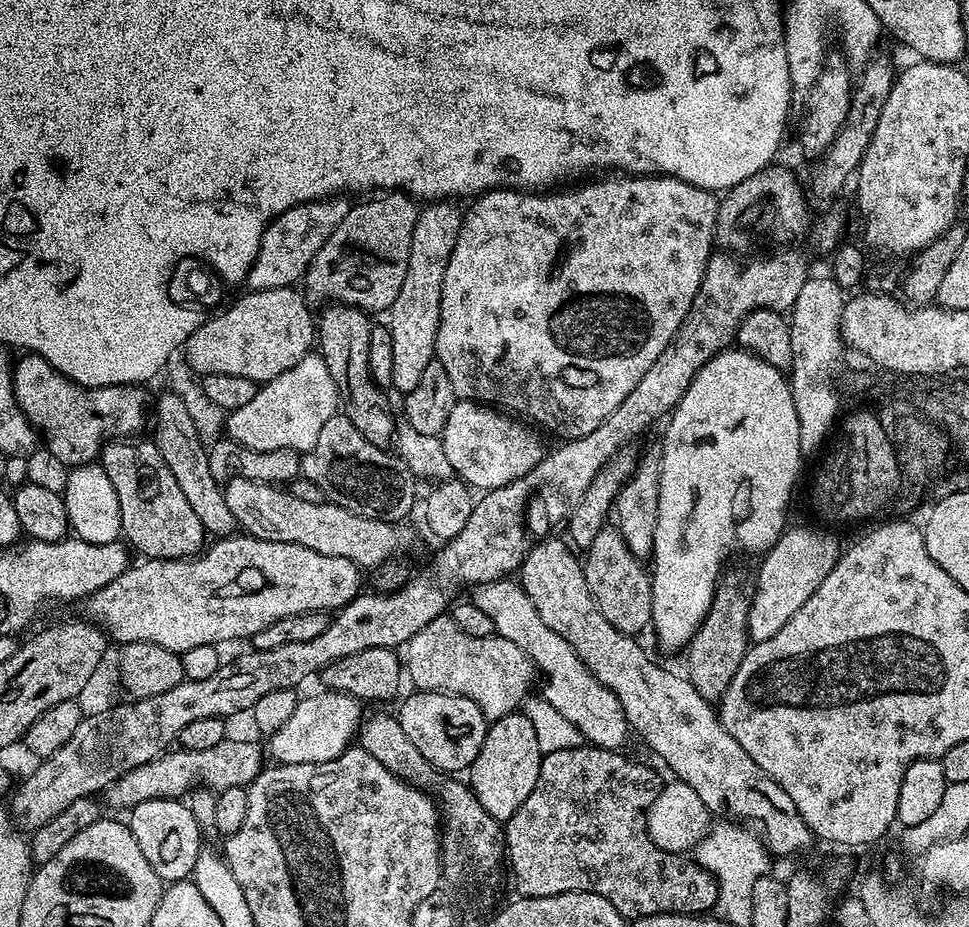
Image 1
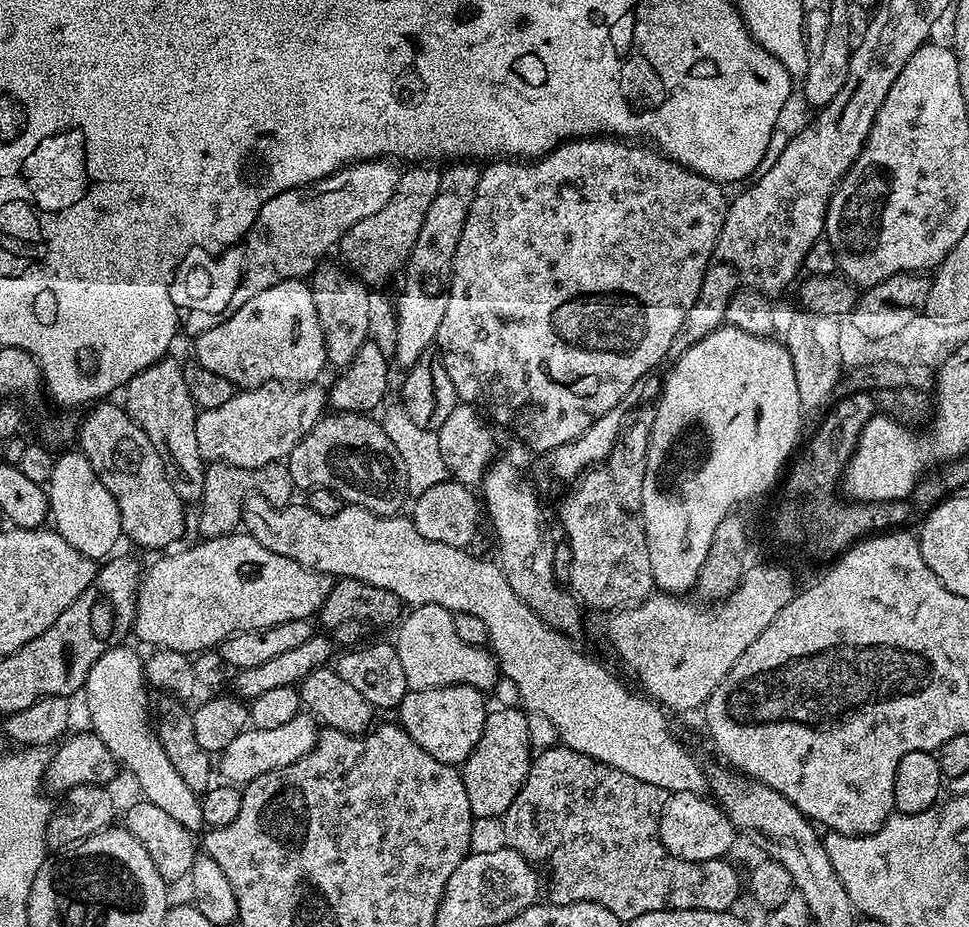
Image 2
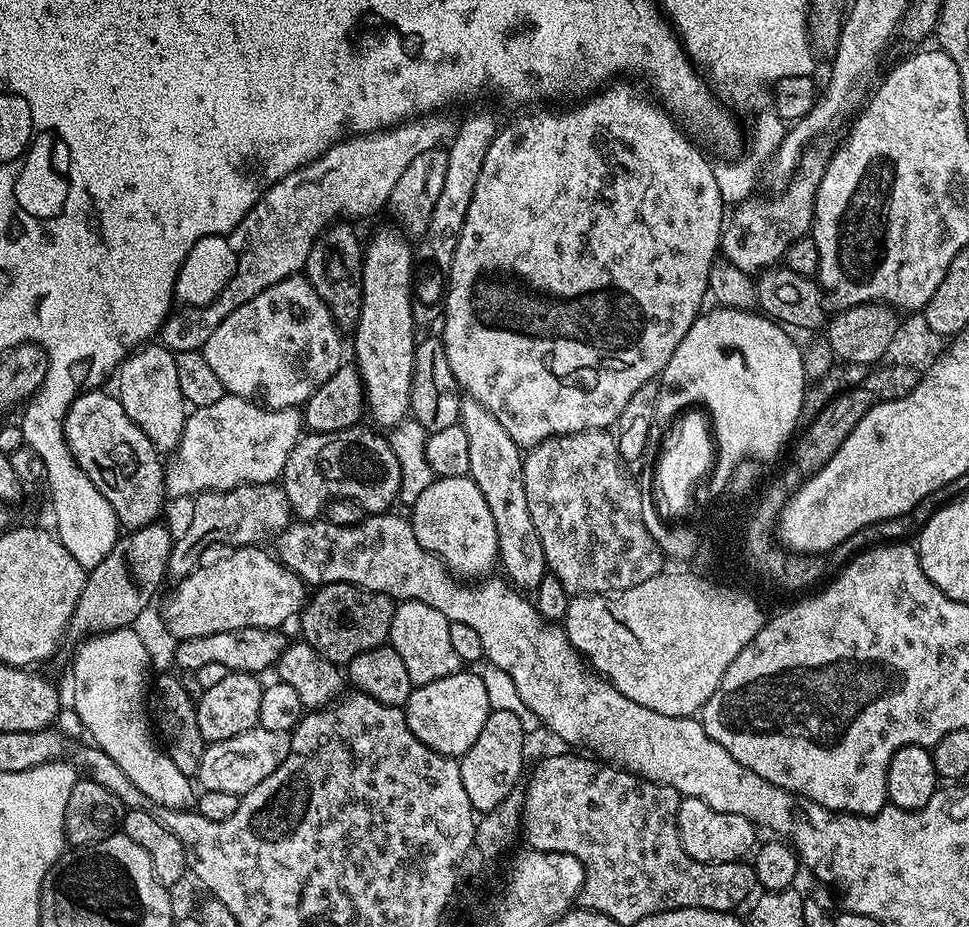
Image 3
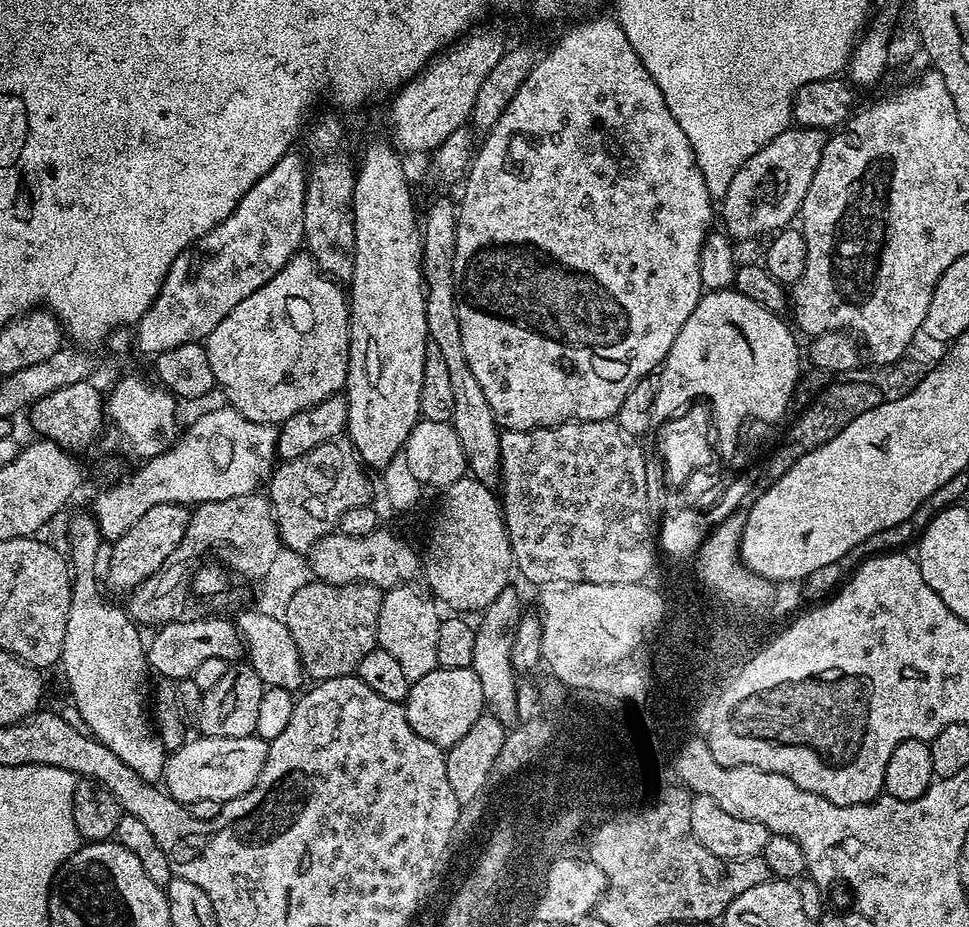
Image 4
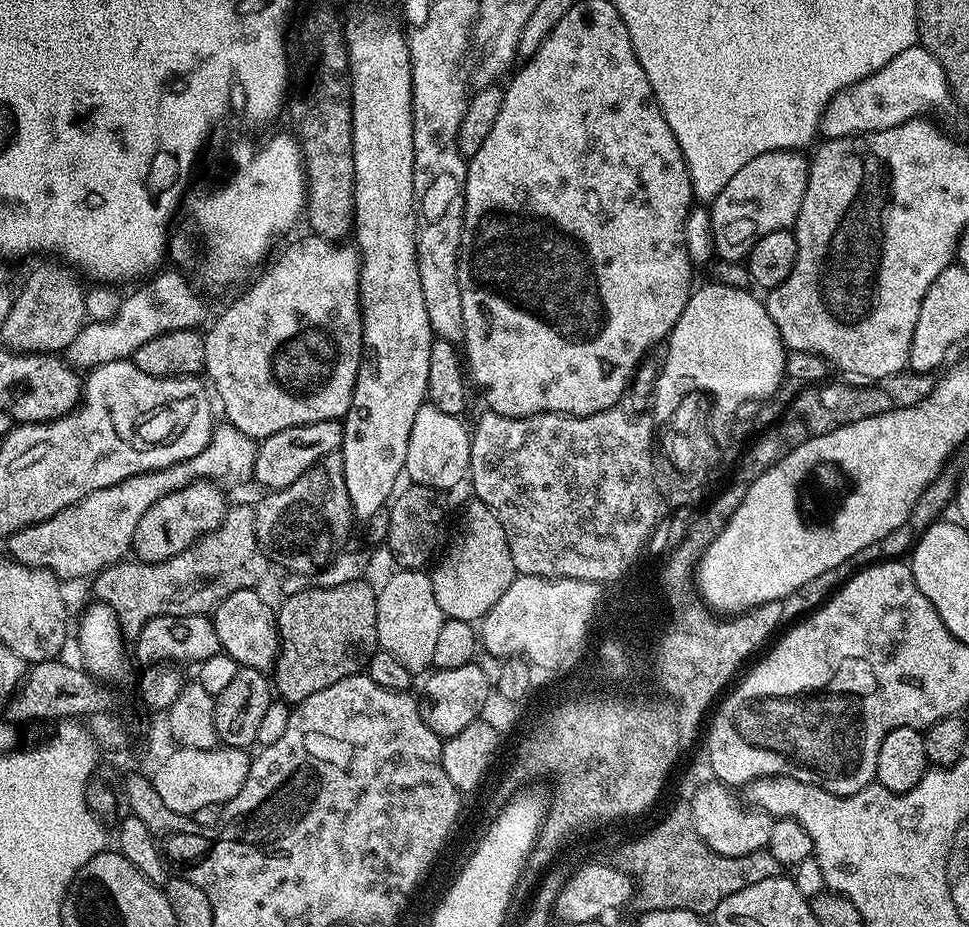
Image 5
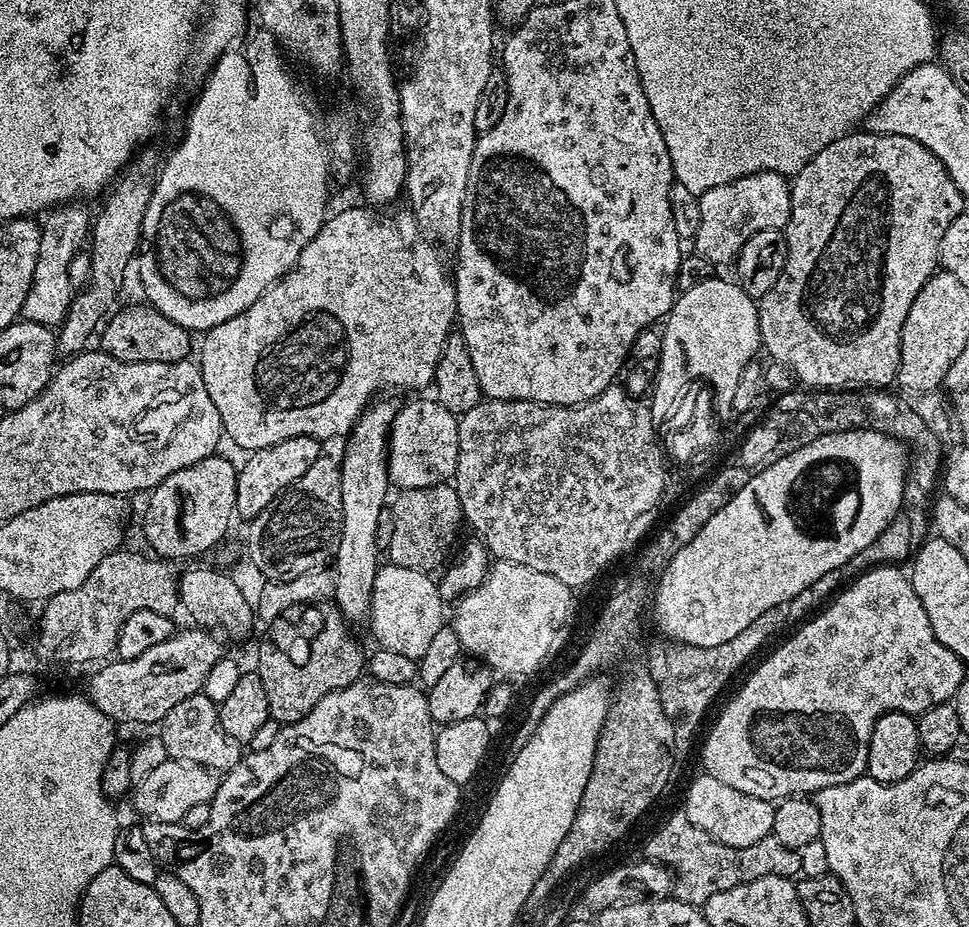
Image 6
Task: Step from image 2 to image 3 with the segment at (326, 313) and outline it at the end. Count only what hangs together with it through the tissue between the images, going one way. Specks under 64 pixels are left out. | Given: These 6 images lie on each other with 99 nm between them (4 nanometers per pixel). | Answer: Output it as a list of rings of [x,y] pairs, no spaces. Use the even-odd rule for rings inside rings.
[[[351,223],[329,224],[319,238],[310,246],[310,254],[304,263],[303,275],[314,286],[318,298],[326,302],[330,314],[336,320],[336,327],[352,330],[362,308],[362,270],[364,269],[364,248],[362,240],[356,237]],[[348,328],[348,329],[347,329]]]

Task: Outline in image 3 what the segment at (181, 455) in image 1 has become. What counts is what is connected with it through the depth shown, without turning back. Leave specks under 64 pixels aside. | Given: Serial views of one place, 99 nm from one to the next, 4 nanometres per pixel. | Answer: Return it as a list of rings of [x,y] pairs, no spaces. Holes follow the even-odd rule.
[[[159,342],[141,344],[120,363],[115,380],[117,388],[115,391],[130,422],[134,422],[144,431],[157,452],[161,454],[175,452],[176,447],[180,445],[184,423],[188,421],[190,411],[178,386],[176,353]]]

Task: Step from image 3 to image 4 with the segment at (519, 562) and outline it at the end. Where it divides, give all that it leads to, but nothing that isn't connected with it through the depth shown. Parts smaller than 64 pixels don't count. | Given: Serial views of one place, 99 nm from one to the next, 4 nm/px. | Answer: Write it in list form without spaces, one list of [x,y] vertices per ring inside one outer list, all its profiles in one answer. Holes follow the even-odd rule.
[[[436,200],[422,216],[422,274],[424,275],[424,305],[426,306],[426,326],[431,343],[438,346],[450,374],[454,394],[454,414],[452,429],[458,434],[464,451],[467,471],[483,484],[495,485],[500,475],[500,433],[490,402],[482,394],[482,386],[474,379],[470,362],[466,362],[466,350],[462,350],[462,326],[458,322],[456,305],[456,283],[454,282],[454,254],[456,253],[456,213],[457,205],[448,200]]]

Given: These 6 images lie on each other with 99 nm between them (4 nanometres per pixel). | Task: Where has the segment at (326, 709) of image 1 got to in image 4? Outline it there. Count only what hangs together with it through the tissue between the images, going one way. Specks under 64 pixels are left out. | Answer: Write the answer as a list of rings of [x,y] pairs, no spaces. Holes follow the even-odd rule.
[[[203,734],[197,737],[197,740],[185,740],[182,747],[167,757],[162,784],[178,803],[190,806],[194,802],[209,801],[223,806],[249,792],[254,782],[258,782],[258,774],[262,774],[262,766],[266,766],[269,741],[255,734],[246,738],[218,738]]]

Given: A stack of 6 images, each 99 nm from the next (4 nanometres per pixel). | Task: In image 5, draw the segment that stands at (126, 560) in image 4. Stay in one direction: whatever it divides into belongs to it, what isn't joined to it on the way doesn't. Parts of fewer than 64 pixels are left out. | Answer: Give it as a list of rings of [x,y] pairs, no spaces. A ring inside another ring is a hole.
[[[196,480],[182,490],[166,494],[166,498],[158,498],[158,502],[154,502],[154,506],[142,514],[138,530],[134,530],[131,551],[134,556],[136,552],[135,559],[145,564],[169,560],[171,556],[182,554],[207,532],[213,532],[222,522],[226,511],[224,496],[219,491],[223,492],[215,483]]]

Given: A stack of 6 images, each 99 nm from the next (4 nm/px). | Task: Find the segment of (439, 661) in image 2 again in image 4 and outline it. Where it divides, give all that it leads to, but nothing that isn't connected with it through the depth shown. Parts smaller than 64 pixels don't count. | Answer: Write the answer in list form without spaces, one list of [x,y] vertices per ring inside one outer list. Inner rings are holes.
[[[416,586],[387,589],[376,623],[377,645],[400,663],[402,671],[410,681],[430,674],[430,670],[438,666],[438,626],[442,616],[441,613],[436,613],[437,605],[423,591],[421,592]]]

